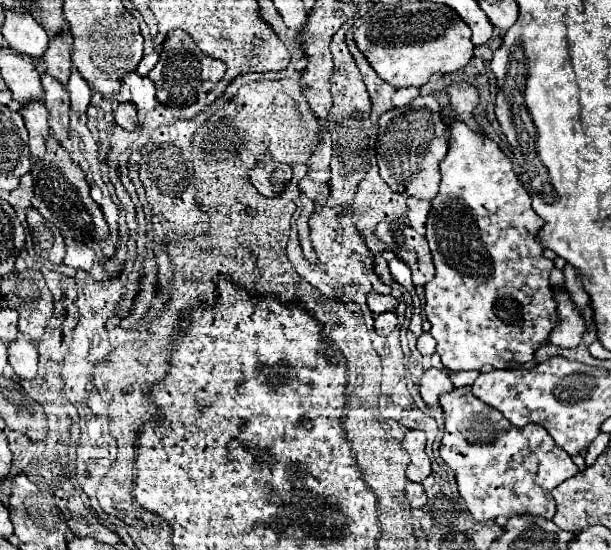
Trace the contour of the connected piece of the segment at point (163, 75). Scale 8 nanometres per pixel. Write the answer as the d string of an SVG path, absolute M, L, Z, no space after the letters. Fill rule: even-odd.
M174 29L168 33L162 53L160 53L160 61L154 65L148 77L156 85L156 99L162 105L188 107L196 103L200 93L208 93L210 89L214 89L220 77L224 77L224 73L226 73L226 65L222 61L202 55L202 51L196 47L194 39L186 31Z

